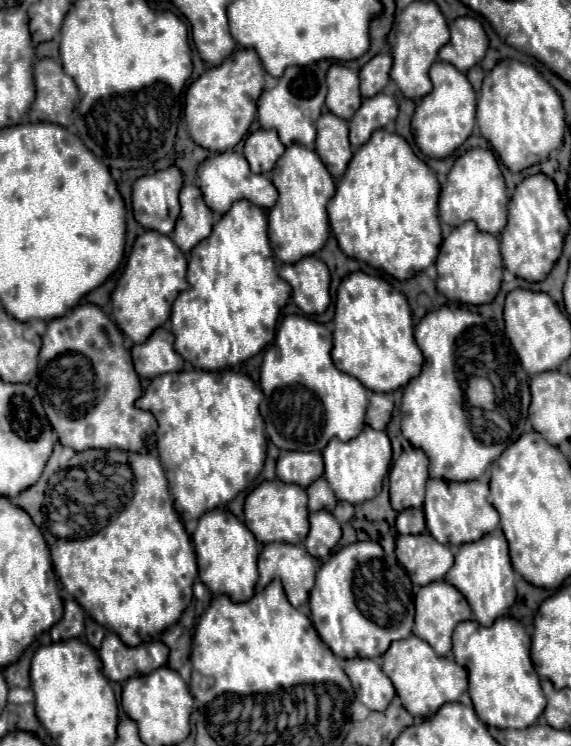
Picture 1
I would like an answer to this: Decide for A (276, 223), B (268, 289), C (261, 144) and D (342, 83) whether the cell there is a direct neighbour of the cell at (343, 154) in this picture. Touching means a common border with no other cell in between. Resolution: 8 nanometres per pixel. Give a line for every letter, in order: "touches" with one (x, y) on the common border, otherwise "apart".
A: touches (324, 164)
B: apart
C: apart
D: touches (335, 115)

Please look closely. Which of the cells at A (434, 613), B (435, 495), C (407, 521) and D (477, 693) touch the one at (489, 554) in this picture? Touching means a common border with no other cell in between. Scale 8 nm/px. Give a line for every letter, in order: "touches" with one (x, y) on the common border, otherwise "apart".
A: touches (463, 596)
B: touches (475, 540)
C: apart
D: touches (492, 620)

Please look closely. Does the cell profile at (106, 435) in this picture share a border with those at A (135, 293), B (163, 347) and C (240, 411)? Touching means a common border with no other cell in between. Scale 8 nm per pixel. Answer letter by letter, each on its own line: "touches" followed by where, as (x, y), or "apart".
A: touches (117, 326)
B: touches (132, 366)
C: touches (146, 410)

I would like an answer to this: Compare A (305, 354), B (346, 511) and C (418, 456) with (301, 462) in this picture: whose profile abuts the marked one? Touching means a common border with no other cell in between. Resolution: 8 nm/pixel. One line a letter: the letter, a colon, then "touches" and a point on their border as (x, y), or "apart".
A: touches (301, 450)
B: apart
C: apart

